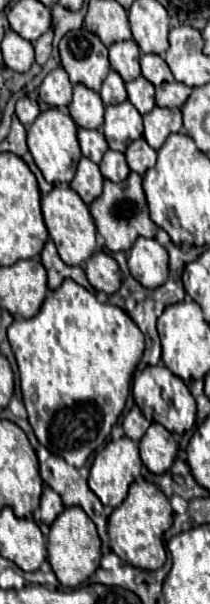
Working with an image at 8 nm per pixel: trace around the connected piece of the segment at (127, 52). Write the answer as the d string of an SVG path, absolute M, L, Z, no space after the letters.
M132 39L110 45L110 65L114 71L120 73L124 83L140 77L138 57L140 57L140 49Z

